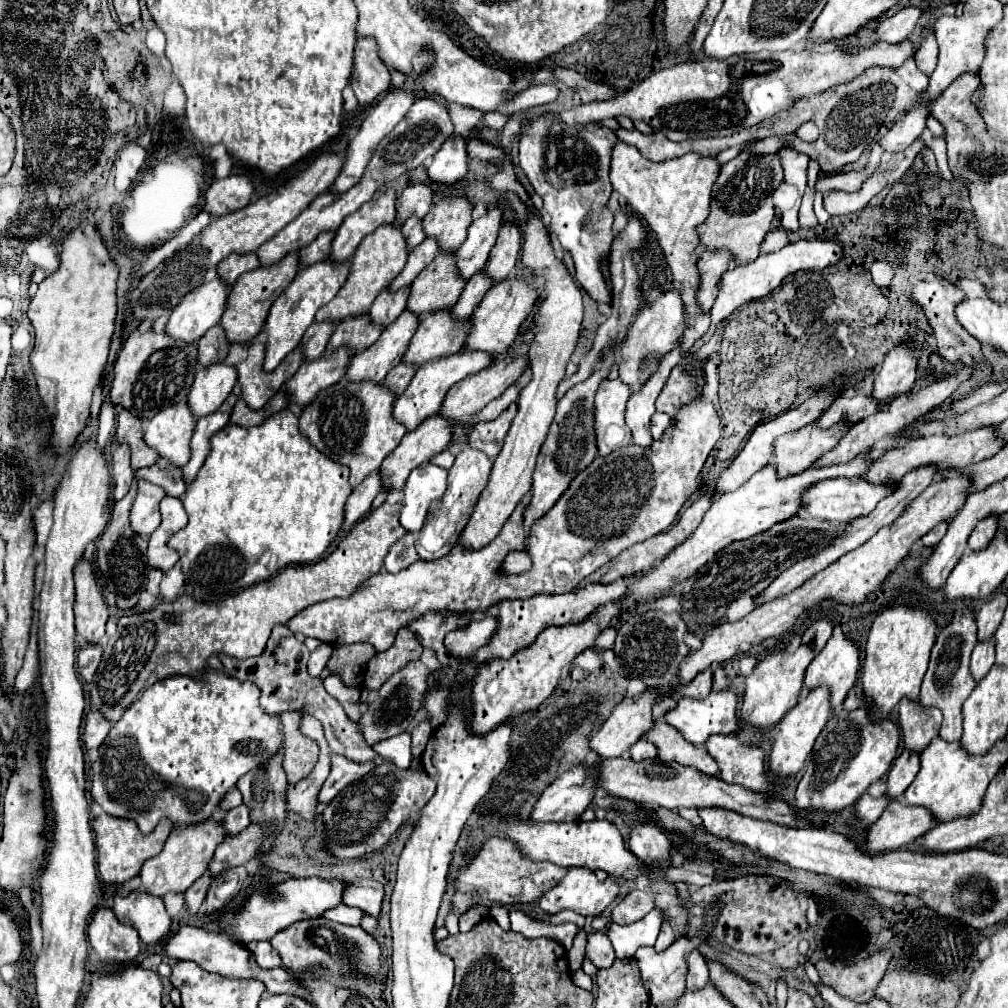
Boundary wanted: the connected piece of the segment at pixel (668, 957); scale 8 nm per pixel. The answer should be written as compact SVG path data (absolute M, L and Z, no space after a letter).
M677 938L665 952L655 952L653 948L637 950L635 960L653 1006L669 1006L685 994L687 954L693 948L691 940Z

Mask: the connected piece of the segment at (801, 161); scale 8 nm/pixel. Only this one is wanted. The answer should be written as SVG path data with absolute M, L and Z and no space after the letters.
M783 148L777 152L783 172L785 172L785 182L793 184L799 188L799 192L803 192L807 188L807 162L809 158L805 154L793 152L789 148Z

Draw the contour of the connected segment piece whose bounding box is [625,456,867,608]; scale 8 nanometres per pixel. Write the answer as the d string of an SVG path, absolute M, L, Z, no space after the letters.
M855 458L847 464L839 464L839 466L827 466L821 468L807 468L801 474L789 476L779 480L775 476L775 470L771 466L765 466L763 470L759 470L757 474L753 474L741 488L737 488L735 492L727 492L721 498L717 498L711 508L705 512L701 524L697 526L697 530L677 548L673 548L669 552L667 558L663 558L659 564L655 564L649 572L645 572L643 576L639 576L635 582L629 584L629 598L625 598L627 606L641 606L647 604L655 598L667 596L671 592L677 590L677 586L691 576L697 568L701 568L709 558L713 558L719 550L723 550L725 546L729 546L731 542L737 540L747 540L759 532L769 530L773 524L783 522L795 514L799 514L801 510L801 492L805 488L809 488L813 482L819 482L825 479L839 478L855 478L865 474L867 470L867 462L863 458Z

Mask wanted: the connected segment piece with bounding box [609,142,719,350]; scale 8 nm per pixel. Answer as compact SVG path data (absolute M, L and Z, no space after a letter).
M617 142L613 148L611 158L611 186L615 192L619 192L622 202L641 214L649 228L655 232L659 246L663 248L665 260L671 268L675 286L681 290L685 310L687 310L687 324L689 328L683 334L683 350L689 350L693 342L703 336L709 328L709 314L701 314L695 304L695 292L699 284L697 274L697 248L699 248L699 236L695 232L697 224L703 224L709 214L709 202L711 202L711 188L715 184L715 178L719 174L719 164L715 158L703 158L699 154L685 154L681 158L663 160L663 162L651 162L641 156L641 152L635 146L629 146L625 142Z

